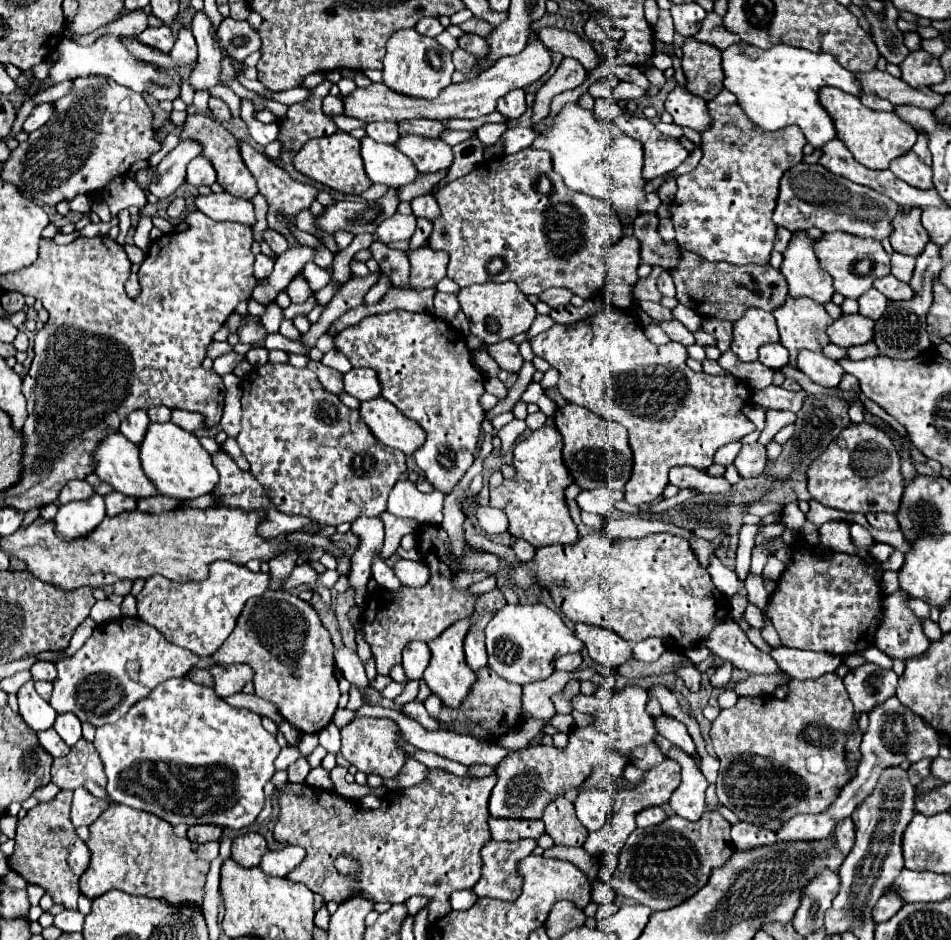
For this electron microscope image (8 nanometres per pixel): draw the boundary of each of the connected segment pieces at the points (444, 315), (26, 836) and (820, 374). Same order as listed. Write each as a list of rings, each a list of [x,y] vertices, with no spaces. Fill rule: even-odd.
[[[443,292],[435,294],[435,316],[437,318],[451,322],[457,312],[459,312],[459,302],[455,294],[443,294]]]
[[[61,790],[55,800],[35,806],[23,820],[19,820],[15,852],[9,856],[9,866],[29,884],[39,884],[45,892],[49,892],[55,904],[61,904],[67,910],[77,910],[79,878],[89,866],[89,850],[85,842],[77,838],[75,826],[71,824],[71,798],[71,790]]]
[[[801,350],[799,352],[799,368],[803,374],[807,374],[815,384],[837,388],[845,370],[831,358],[825,358],[821,352]]]

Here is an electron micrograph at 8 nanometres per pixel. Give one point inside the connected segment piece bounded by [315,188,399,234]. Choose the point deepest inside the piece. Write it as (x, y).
(355, 217)

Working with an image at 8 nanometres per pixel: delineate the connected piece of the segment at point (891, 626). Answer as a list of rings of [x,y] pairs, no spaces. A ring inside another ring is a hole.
[[[897,590],[885,598],[885,622],[879,626],[875,646],[889,658],[907,662],[921,656],[929,648],[929,638],[923,634],[921,620],[907,606],[911,596]]]

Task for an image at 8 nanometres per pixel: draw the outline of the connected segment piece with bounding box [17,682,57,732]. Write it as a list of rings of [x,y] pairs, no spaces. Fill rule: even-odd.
[[[27,682],[17,692],[17,696],[19,696],[19,714],[31,730],[41,732],[41,730],[49,730],[53,726],[57,712],[41,696],[37,696],[33,682]]]

